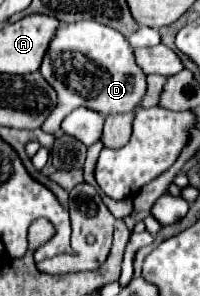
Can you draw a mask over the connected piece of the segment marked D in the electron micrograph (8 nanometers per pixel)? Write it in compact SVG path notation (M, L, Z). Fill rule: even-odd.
M93 19L61 23L57 27L57 35L53 35L49 43L49 49L45 51L39 71L57 91L57 107L43 123L45 131L49 125L55 127L49 133L59 131L61 121L77 107L89 107L103 117L131 113L147 91L147 75L135 63L133 49L125 37Z

